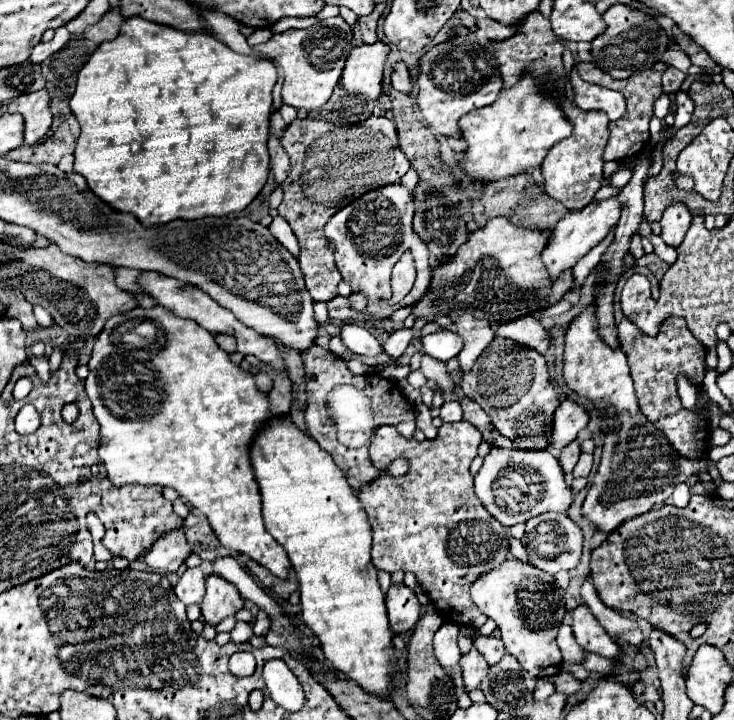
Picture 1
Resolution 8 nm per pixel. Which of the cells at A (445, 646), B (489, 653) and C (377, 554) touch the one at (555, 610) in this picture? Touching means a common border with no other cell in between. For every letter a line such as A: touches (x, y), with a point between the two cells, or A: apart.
A: apart
B: touches (503, 643)
C: touches (475, 580)

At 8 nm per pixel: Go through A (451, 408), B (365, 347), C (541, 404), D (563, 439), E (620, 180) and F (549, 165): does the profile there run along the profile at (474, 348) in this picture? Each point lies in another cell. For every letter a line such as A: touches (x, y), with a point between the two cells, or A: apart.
A: apart
B: apart
C: touches (479, 356)
D: apart
E: apart
F: apart

